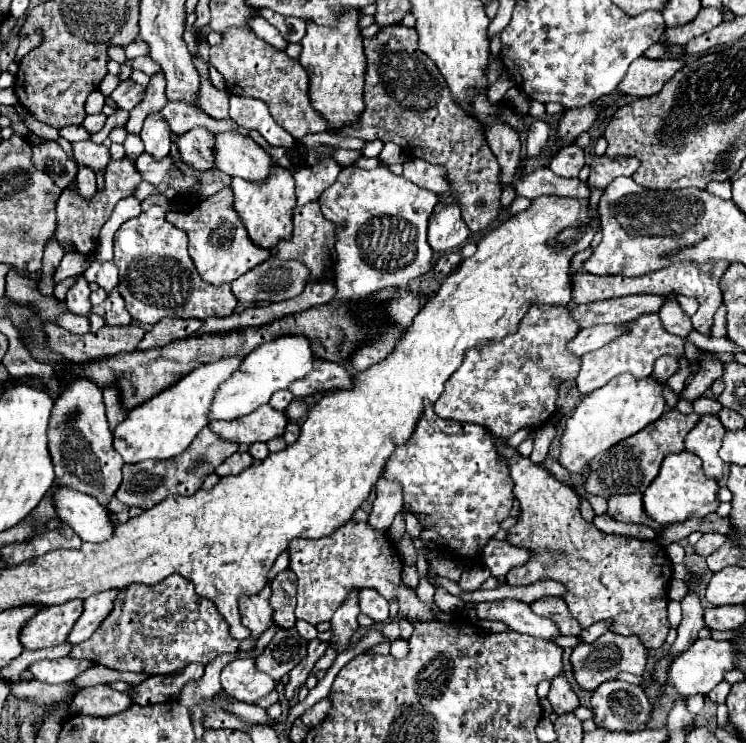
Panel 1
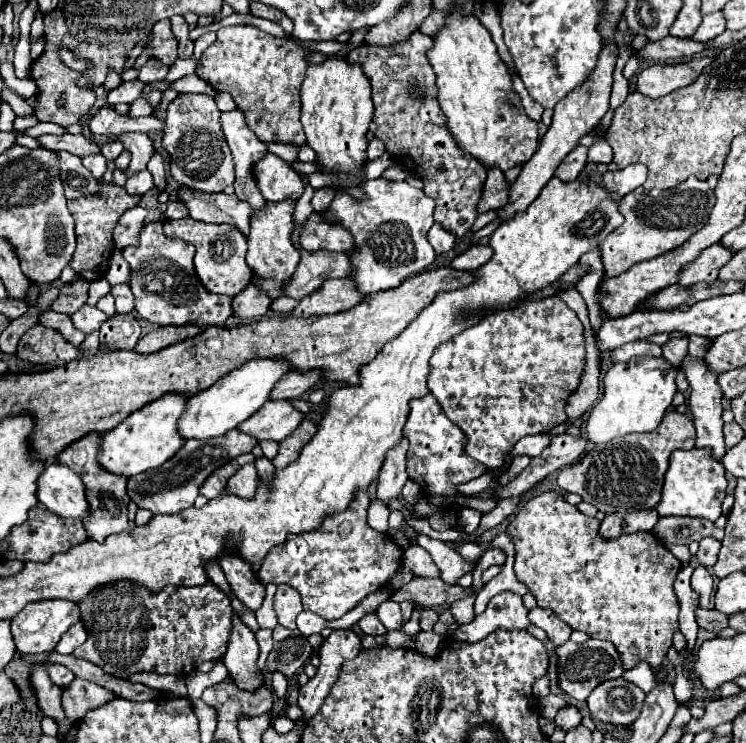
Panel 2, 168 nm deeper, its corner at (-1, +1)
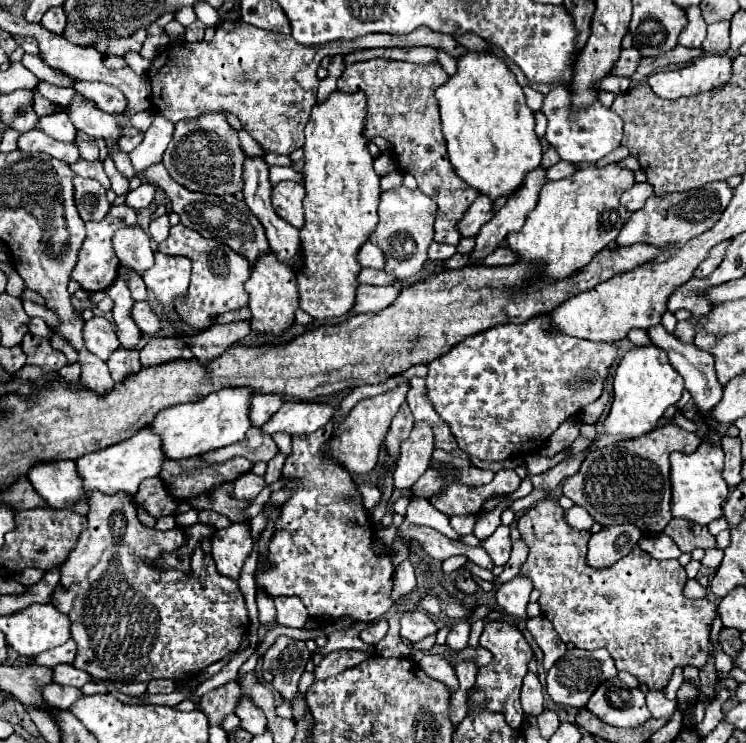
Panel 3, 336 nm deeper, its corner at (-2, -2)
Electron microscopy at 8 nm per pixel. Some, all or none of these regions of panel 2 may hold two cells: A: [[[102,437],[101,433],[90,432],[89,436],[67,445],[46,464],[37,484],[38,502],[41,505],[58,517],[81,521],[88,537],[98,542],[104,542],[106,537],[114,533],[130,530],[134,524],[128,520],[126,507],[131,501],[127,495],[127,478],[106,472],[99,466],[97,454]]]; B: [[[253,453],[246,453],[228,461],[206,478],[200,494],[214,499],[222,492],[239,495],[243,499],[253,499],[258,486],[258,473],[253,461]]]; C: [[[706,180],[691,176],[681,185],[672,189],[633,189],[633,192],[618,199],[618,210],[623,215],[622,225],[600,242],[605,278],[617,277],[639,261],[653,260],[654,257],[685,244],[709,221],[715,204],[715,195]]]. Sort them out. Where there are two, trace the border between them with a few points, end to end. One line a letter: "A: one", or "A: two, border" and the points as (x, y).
A: two, border (52, 461), (65, 464), (83, 482), (90, 515), (82, 522)
B: two, border (252, 462), (245, 463), (227, 481), (223, 491)
C: one

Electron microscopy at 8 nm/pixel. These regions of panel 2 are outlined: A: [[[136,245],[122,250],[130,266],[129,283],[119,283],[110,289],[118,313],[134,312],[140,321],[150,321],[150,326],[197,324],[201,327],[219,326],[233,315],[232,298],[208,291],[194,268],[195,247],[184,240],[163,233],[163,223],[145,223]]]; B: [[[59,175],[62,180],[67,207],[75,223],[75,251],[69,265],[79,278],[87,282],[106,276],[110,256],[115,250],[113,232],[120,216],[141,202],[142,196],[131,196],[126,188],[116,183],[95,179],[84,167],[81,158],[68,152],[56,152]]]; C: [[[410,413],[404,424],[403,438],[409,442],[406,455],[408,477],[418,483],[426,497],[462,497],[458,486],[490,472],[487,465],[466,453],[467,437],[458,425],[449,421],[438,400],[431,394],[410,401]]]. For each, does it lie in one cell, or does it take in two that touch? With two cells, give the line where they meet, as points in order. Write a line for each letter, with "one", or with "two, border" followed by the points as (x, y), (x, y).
A: two, border (129, 283), (128, 286), (133, 297), (134, 311)
B: two, border (98, 180), (97, 185), (99, 187), (97, 192), (67, 200)
C: one

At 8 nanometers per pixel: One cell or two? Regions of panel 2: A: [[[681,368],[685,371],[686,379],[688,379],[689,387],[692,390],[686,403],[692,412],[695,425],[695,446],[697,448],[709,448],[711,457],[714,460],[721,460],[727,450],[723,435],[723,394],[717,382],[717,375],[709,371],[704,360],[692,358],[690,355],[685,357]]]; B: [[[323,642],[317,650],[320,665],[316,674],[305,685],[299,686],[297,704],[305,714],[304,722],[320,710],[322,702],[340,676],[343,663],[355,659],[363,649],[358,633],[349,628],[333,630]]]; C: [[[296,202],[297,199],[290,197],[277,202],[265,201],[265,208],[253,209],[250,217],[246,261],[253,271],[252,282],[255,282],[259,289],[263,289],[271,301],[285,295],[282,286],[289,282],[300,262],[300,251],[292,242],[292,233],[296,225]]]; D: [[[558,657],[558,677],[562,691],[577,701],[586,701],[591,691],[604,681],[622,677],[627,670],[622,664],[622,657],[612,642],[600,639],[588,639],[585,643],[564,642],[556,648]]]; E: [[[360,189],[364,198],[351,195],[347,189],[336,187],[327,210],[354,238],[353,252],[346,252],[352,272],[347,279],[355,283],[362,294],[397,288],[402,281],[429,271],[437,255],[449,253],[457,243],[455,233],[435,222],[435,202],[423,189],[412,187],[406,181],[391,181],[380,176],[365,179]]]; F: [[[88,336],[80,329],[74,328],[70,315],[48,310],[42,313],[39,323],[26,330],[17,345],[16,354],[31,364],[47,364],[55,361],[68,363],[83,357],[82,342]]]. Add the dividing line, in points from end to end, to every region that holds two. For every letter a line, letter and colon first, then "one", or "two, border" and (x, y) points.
A: one
B: one
C: one
D: one
E: two, border (435, 222), (427, 231), (426, 237), (437, 254)
F: two, border (39, 322), (45, 326), (55, 328), (71, 343), (80, 345)

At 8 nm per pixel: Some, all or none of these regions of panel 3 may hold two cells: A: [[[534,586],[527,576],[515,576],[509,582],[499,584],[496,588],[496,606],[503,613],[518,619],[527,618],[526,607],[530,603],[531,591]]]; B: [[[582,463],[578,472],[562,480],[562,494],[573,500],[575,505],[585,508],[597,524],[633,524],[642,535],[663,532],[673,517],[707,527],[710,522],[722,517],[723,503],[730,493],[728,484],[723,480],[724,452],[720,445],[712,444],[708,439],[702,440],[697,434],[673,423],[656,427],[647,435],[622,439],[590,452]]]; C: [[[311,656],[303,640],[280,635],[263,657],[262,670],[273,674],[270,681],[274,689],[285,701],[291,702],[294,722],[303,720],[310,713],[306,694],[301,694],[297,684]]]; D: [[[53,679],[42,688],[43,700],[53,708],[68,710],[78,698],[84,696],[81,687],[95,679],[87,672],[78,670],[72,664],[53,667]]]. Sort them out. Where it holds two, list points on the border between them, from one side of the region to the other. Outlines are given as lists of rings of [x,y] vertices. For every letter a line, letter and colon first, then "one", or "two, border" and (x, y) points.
A: one
B: two, border (702, 440), (693, 452), (683, 453), (676, 450), (668, 457), (670, 512), (673, 516)
C: one
D: two, border (52, 681), (54, 680), (60, 685), (71, 685), (79, 688)

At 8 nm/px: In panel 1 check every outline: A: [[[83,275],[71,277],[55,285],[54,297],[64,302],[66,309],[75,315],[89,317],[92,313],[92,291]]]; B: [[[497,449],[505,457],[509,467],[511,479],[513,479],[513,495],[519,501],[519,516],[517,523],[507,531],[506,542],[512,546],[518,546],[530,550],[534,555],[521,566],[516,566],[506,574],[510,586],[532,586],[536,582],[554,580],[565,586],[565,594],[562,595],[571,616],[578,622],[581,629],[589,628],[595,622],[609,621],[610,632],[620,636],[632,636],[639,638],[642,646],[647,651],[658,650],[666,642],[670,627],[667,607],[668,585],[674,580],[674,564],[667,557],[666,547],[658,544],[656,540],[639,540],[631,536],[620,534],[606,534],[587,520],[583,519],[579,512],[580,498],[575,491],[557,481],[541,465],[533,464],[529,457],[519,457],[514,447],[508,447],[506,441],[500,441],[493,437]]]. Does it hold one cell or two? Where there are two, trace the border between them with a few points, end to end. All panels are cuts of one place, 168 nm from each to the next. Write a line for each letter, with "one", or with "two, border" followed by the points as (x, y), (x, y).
A: two, border (76, 277), (75, 282), (66, 291), (64, 303)
B: one

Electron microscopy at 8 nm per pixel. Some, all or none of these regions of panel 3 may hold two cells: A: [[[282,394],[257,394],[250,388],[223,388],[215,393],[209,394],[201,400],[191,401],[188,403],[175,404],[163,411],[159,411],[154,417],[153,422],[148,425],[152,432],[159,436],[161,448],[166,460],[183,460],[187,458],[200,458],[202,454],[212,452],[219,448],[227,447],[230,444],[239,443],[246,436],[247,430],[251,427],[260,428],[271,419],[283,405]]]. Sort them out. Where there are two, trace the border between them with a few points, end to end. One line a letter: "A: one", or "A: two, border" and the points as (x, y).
A: two, border (254, 395), (249, 405), (251, 426)

